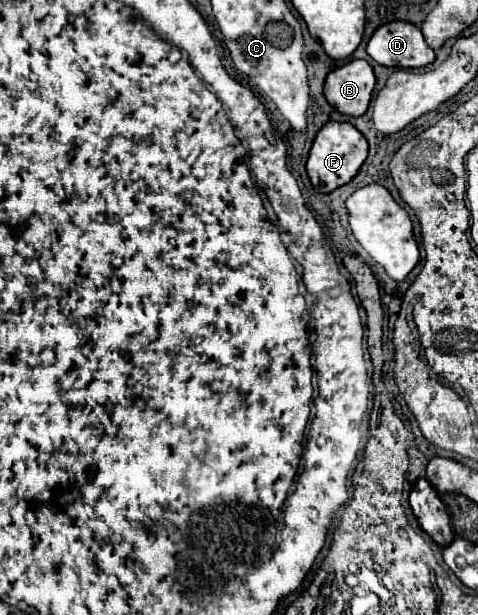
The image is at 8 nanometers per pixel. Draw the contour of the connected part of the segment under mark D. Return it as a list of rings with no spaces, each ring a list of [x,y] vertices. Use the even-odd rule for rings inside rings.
[[[392,21],[386,23],[382,27],[378,27],[372,35],[372,39],[366,45],[366,53],[384,67],[400,67],[400,69],[414,69],[414,67],[424,67],[430,65],[434,61],[434,51],[432,47],[428,47],[428,43],[424,41],[422,31],[406,21]]]

